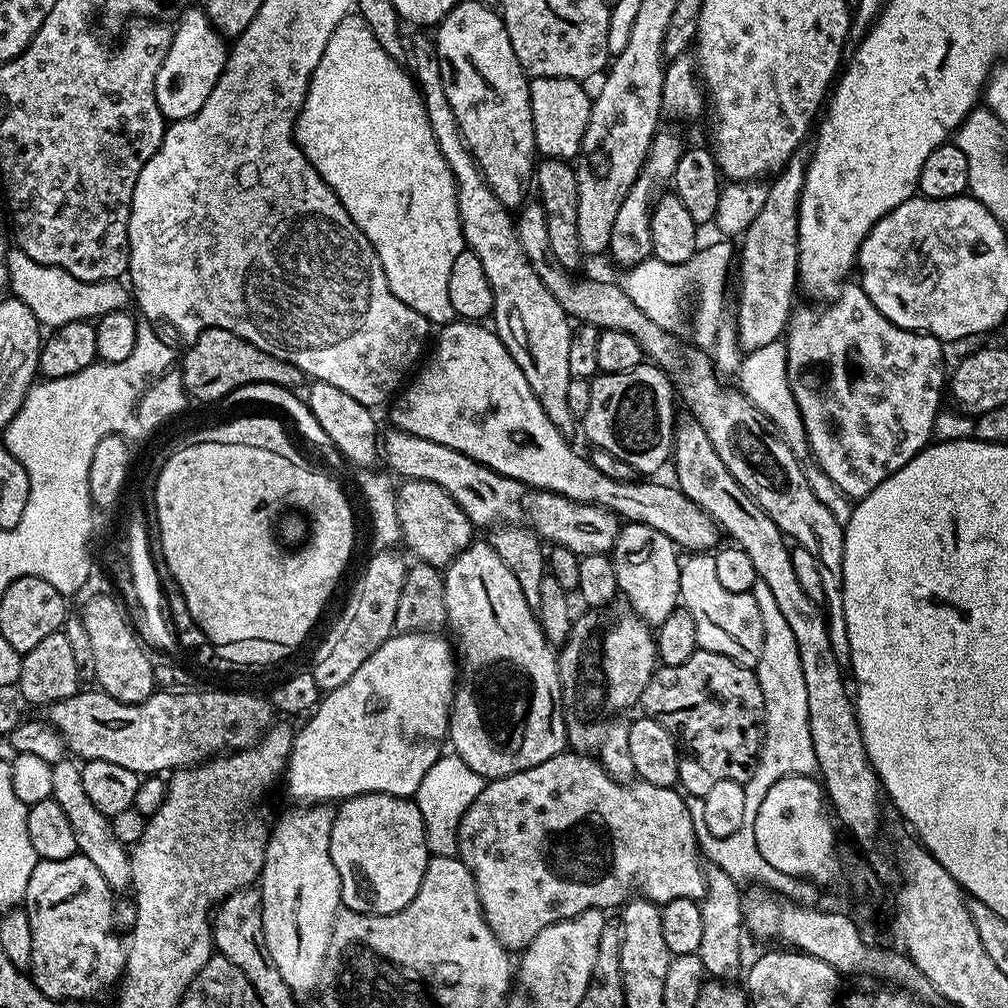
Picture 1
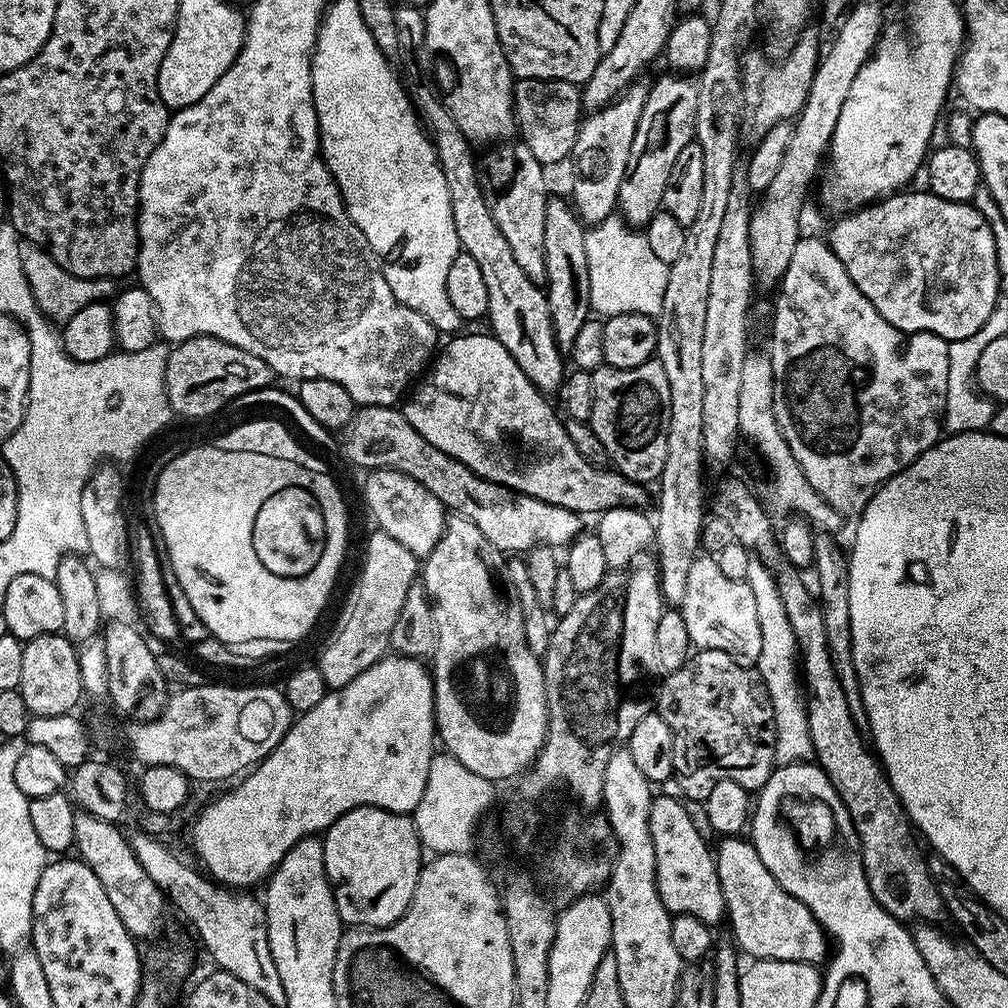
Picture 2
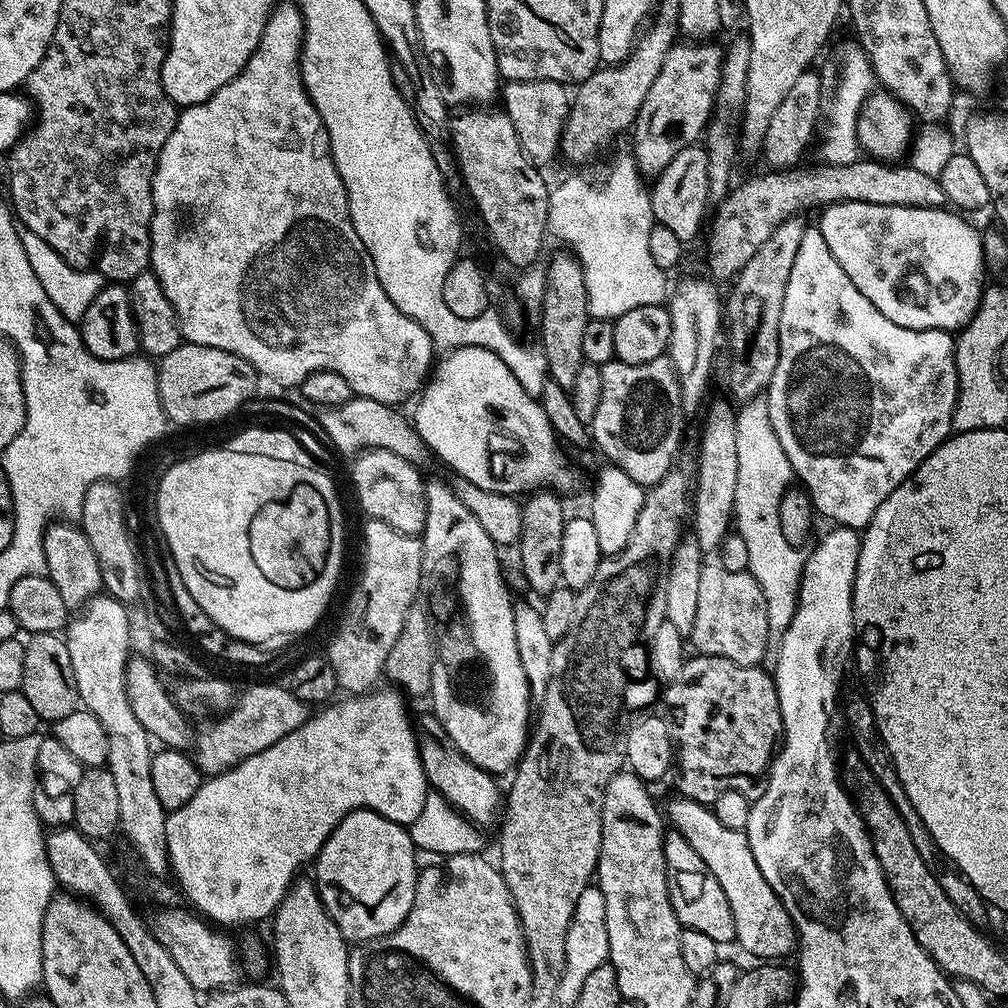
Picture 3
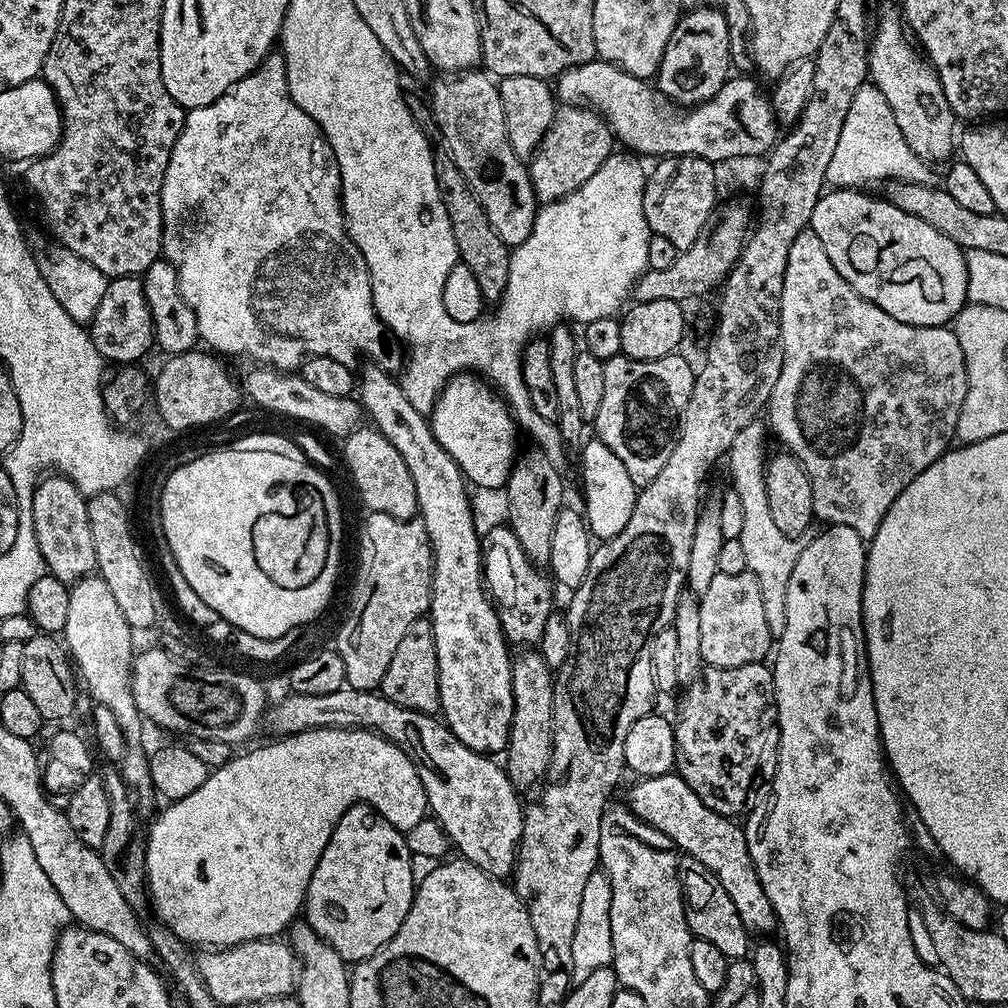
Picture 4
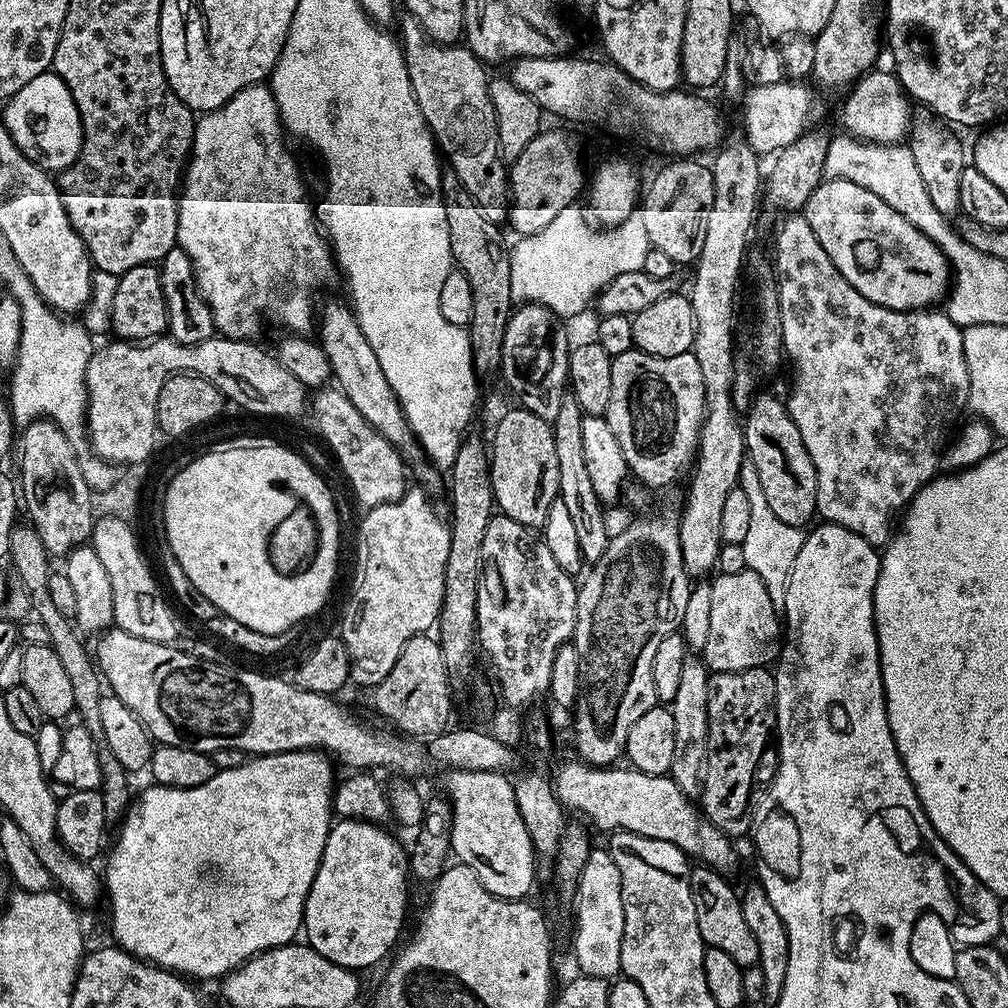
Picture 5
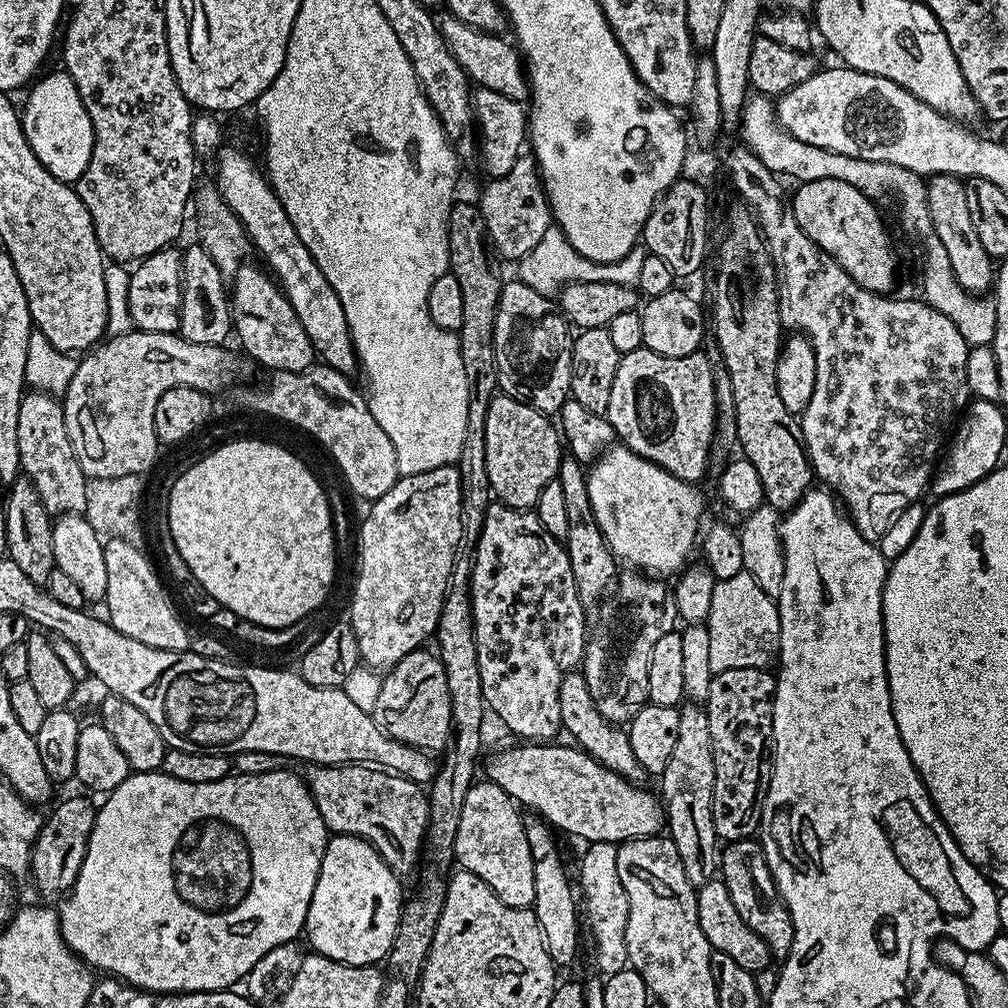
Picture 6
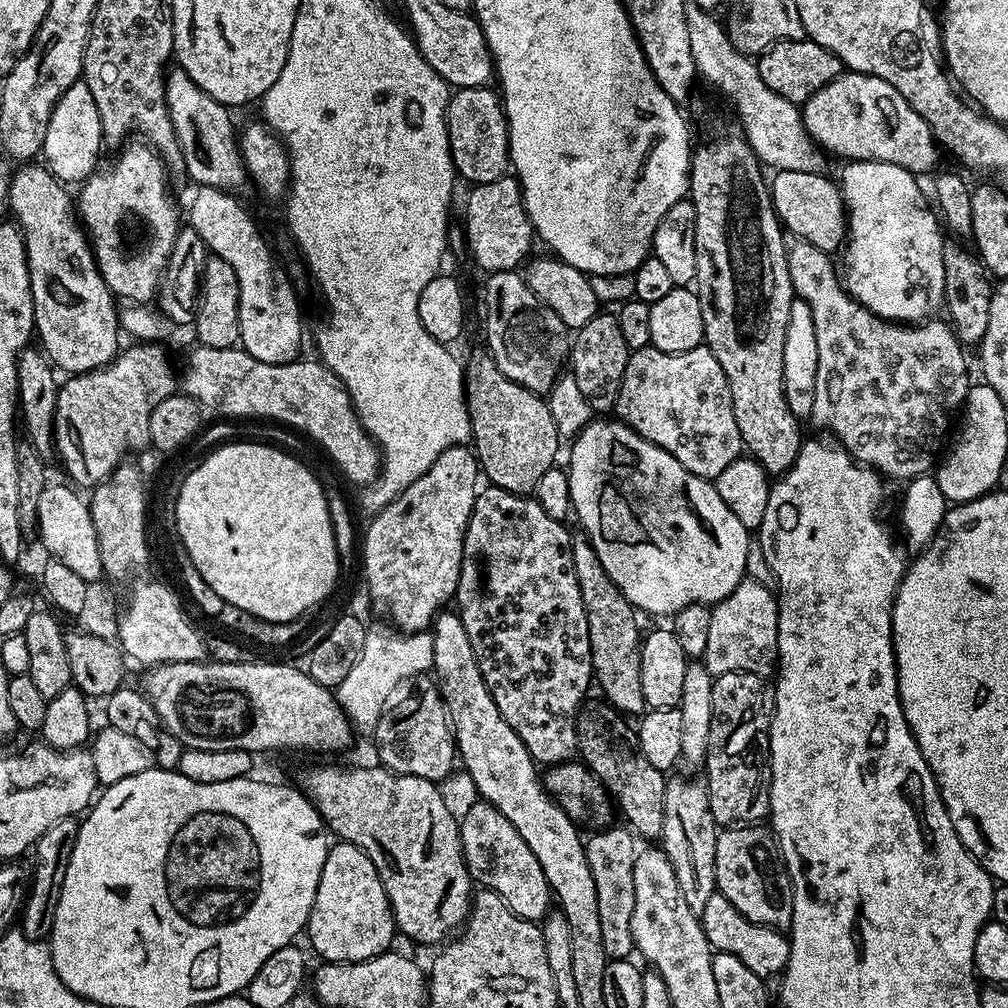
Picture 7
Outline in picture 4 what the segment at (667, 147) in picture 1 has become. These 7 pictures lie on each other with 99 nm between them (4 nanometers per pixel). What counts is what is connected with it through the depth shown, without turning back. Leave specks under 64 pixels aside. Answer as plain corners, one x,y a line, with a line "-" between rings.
719,7
693,8
685,11
666,42
660,70
654,77
655,87
677,106
691,106
706,102
729,79
730,34
726,30
726,18

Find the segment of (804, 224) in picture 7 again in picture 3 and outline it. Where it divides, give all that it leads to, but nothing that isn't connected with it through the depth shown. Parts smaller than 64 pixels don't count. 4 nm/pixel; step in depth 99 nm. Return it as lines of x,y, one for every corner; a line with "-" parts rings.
870,202
830,204
819,213
818,227
830,254
846,270
846,278
898,326
914,330
937,328
955,333
965,328
978,310
986,281
984,241
981,233
967,224
963,215
947,207
919,208
918,206
874,206

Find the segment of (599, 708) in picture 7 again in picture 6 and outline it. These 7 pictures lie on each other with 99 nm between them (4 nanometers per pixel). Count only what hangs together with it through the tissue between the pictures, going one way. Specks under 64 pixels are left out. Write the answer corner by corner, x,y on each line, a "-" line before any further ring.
583,671
567,672
562,678
562,690
558,692
560,706
560,727
573,736
575,743
583,748
588,755
593,756
599,764
606,766
614,774
625,776
633,782
644,782
650,773
634,758
634,749
630,746
630,738
623,727
611,724
594,704
590,696
590,686
586,686

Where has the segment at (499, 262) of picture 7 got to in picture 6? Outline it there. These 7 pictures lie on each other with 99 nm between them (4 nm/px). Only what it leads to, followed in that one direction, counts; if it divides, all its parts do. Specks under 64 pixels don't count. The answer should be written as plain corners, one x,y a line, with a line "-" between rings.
522,154
509,172
493,176
487,182
489,184
478,199
478,207
491,247
497,257
505,256
512,262
518,262
523,256
530,254
530,250
534,250
538,242
542,242
542,238
554,224
552,206
544,194
544,182
540,178
540,169
536,166
536,157

